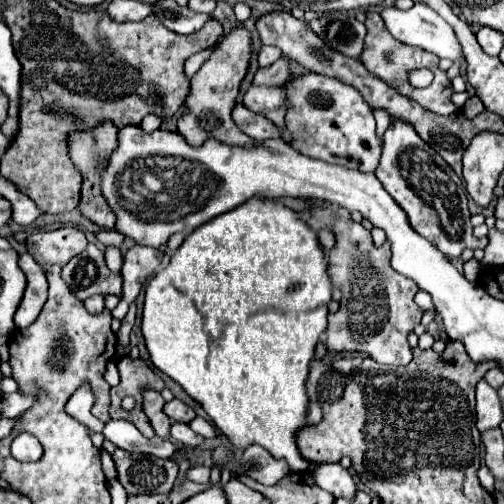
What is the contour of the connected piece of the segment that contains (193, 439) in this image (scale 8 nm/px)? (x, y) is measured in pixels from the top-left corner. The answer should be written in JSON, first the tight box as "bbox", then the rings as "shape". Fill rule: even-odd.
{"bbox":[171,422,203,448],"shape":[[[175,422],[175,424],[171,426],[171,438],[177,440],[177,442],[187,444],[187,446],[191,446],[191,448],[201,446],[201,442],[203,442],[203,436],[195,434],[187,424],[179,424],[179,422]]]}

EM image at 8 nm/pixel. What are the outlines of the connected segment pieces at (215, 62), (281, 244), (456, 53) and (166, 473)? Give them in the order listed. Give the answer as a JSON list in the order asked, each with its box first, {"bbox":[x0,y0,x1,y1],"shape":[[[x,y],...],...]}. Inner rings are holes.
[{"bbox":[177,28,253,148],"shape":[[[233,28],[213,48],[213,54],[203,62],[203,66],[191,76],[191,94],[185,100],[187,112],[177,122],[177,132],[185,138],[185,142],[189,142],[189,146],[197,148],[209,138],[215,138],[221,144],[237,144],[237,146],[253,144],[253,140],[245,136],[231,118],[231,112],[237,104],[241,82],[249,68],[251,54],[253,54],[251,34],[245,28]]]},{"bbox":[141,200,331,472],"shape":[[[249,200],[247,204],[241,204],[207,224],[193,230],[185,242],[179,246],[179,250],[171,256],[165,270],[157,272],[151,282],[145,288],[145,304],[143,304],[143,318],[141,318],[141,332],[145,338],[145,346],[149,350],[149,358],[155,368],[159,368],[163,374],[173,378],[193,400],[197,400],[203,410],[209,414],[213,424],[227,436],[227,440],[233,444],[233,448],[245,450],[251,444],[259,444],[265,450],[269,450],[277,460],[283,458],[293,472],[305,472],[309,468],[309,462],[301,458],[297,450],[297,432],[307,426],[307,406],[309,398],[305,392],[305,382],[309,374],[309,364],[313,360],[315,344],[319,342],[319,336],[327,328],[327,304],[331,302],[331,282],[327,276],[327,264],[325,254],[317,242],[317,234],[303,222],[303,218],[297,216],[297,212],[273,204],[271,200]]]},{"bbox":[381,4,463,80],"shape":[[[415,4],[413,8],[409,10],[399,10],[399,8],[383,8],[381,10],[381,18],[385,22],[385,28],[391,32],[393,38],[397,38],[399,42],[403,44],[409,44],[409,46],[417,46],[417,48],[423,48],[427,52],[433,52],[437,54],[439,58],[449,58],[453,60],[453,66],[447,70],[447,76],[449,80],[453,80],[457,74],[459,74],[459,66],[463,62],[463,52],[461,52],[461,44],[457,42],[455,34],[453,34],[453,28],[449,28],[449,24],[437,14],[433,12],[429,6],[425,4]]]},{"bbox":[105,440,177,496],"shape":[[[105,440],[105,450],[111,452],[115,466],[117,466],[117,480],[123,484],[123,488],[127,490],[129,496],[137,496],[137,494],[169,494],[173,488],[173,482],[177,478],[177,462],[173,464],[173,458],[157,458],[157,456],[145,456],[145,454],[135,454],[135,452],[127,452],[121,448],[113,448],[109,450],[109,444]]]}]

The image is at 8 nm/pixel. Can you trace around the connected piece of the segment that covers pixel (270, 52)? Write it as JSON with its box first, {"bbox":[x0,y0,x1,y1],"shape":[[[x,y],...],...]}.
{"bbox":[259,46,281,66],"shape":[[[263,46],[259,52],[259,66],[269,66],[281,58],[281,50],[275,46]]]}

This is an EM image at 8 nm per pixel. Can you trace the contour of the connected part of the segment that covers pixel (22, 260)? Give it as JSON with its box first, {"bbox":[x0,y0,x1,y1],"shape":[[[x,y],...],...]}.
{"bbox":[15,252,47,330],"shape":[[[27,252],[19,256],[19,268],[27,276],[27,288],[25,288],[25,296],[19,304],[19,308],[15,312],[15,326],[19,330],[23,330],[37,320],[37,316],[47,300],[47,280],[45,280],[41,266]]]}

